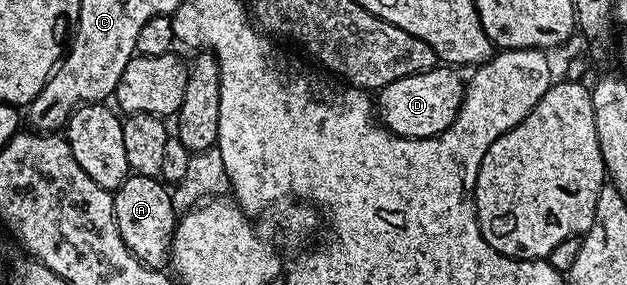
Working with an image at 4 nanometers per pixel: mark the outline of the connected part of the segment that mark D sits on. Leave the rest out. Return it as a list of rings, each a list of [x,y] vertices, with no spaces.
[[[439,65],[412,77],[400,77],[400,81],[381,88],[376,95],[376,107],[386,130],[402,139],[427,139],[447,131],[456,121],[466,96],[466,83],[454,71],[457,70]]]

